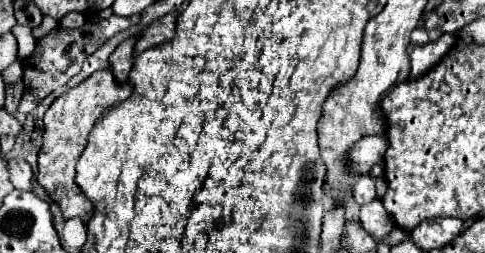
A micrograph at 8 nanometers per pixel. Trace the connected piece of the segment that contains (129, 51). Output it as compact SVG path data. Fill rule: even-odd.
M139 34L127 38L111 54L111 70L113 72L107 68L107 70L99 70L99 72L91 74L87 80L83 80L81 84L69 88L63 96L59 96L51 104L51 108L45 112L45 132L43 132L43 146L39 152L37 182L61 206L65 218L79 216L83 222L91 220L91 214L95 208L93 208L93 202L75 184L75 164L77 164L79 156L83 154L83 150L87 146L87 138L91 134L91 128L95 126L95 122L103 114L103 110L107 110L113 104L123 102L131 96L131 84L127 82L127 78L129 78L129 72L131 72L133 62L135 62L137 40L139 40ZM121 82L125 82L125 84L121 84Z

